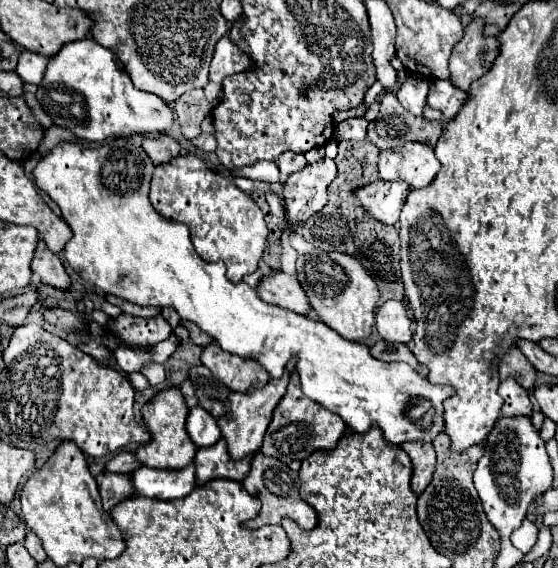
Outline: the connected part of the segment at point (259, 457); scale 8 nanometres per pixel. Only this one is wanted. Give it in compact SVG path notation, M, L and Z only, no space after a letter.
M255 453L253 463L251 463L251 471L243 481L243 487L263 503L261 513L255 519L243 523L245 529L259 529L263 525L277 525L277 523L281 523L283 517L291 517L303 529L315 529L317 527L315 509L299 497L299 475L295 471L291 471L289 465L285 465L283 461L279 461L275 457L267 457L263 453Z

